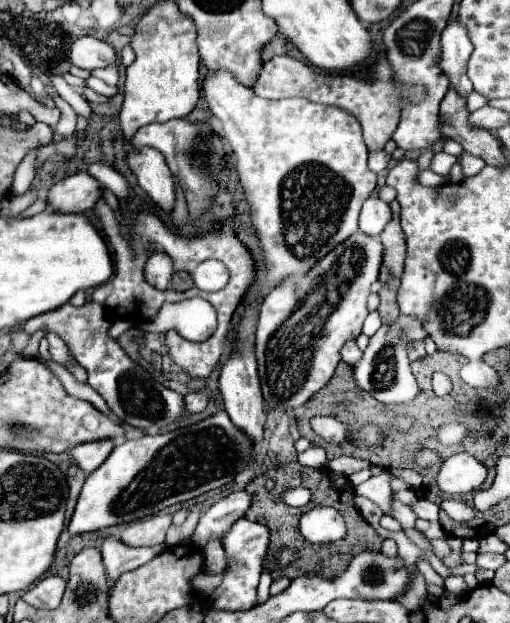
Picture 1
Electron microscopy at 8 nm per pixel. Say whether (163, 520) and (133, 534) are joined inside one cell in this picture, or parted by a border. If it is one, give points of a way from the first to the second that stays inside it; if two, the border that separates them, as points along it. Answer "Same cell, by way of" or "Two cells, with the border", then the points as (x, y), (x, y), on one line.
Same cell, by way of (148, 532)

